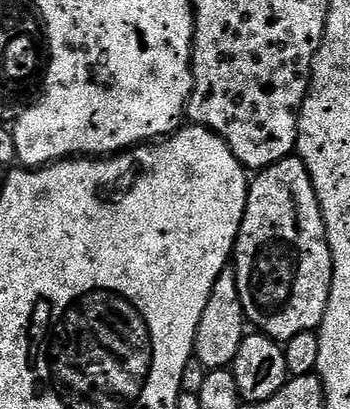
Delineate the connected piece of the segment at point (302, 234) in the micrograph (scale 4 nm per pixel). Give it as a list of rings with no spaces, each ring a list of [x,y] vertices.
[[[299,156],[281,159],[268,169],[258,170],[250,178],[245,215],[241,231],[235,240],[233,268],[243,313],[258,332],[272,337],[274,341],[285,343],[293,339],[293,335],[314,333],[318,330],[325,315],[325,307],[329,303],[333,259],[315,188],[309,179],[309,171]]]

